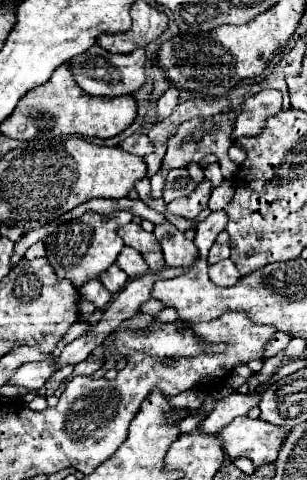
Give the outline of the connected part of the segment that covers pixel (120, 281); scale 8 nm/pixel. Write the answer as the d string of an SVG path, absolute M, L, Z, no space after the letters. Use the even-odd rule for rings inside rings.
M112 265L112 269L108 269L108 273L104 273L104 277L100 277L100 281L112 295L116 295L126 285L128 275L124 271L120 271L116 265Z

